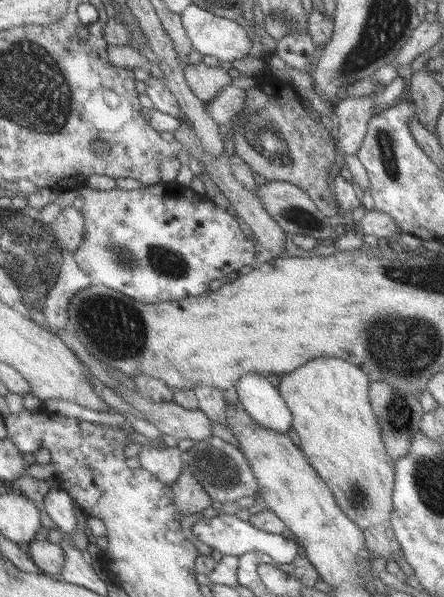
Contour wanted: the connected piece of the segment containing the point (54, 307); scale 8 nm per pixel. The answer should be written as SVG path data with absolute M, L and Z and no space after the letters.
M59 250L59 253L62 260L60 269L56 281L49 286L41 313L45 317L45 324L41 328L54 335L57 334L57 330L67 328L66 308L68 308L69 299L78 290L83 290L92 284L71 254L66 250Z

